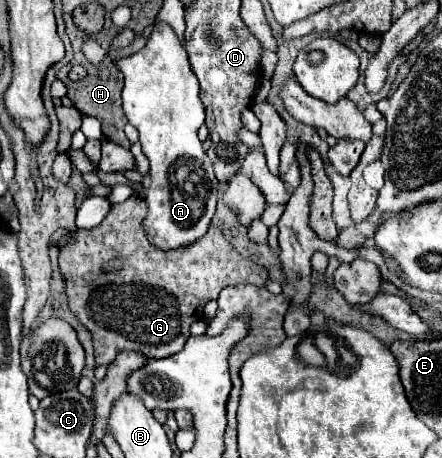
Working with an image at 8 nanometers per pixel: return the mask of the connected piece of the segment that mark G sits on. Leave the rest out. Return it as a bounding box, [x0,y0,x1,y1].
[59,198,267,366]

